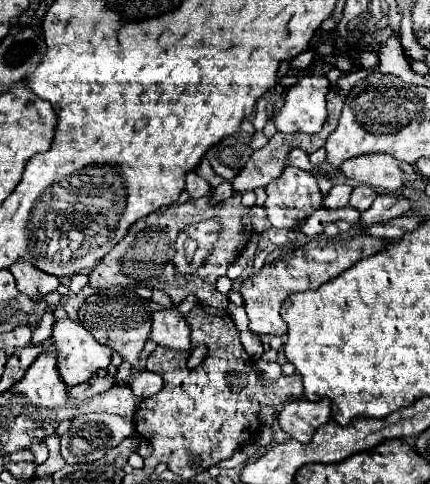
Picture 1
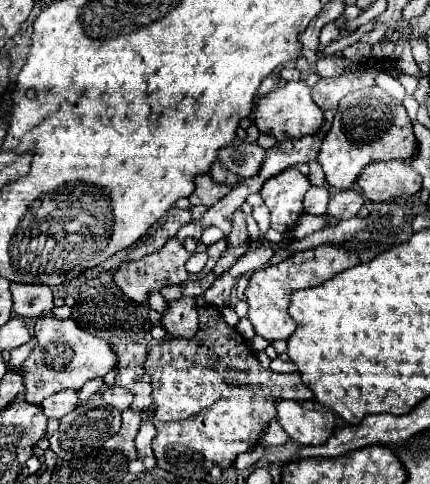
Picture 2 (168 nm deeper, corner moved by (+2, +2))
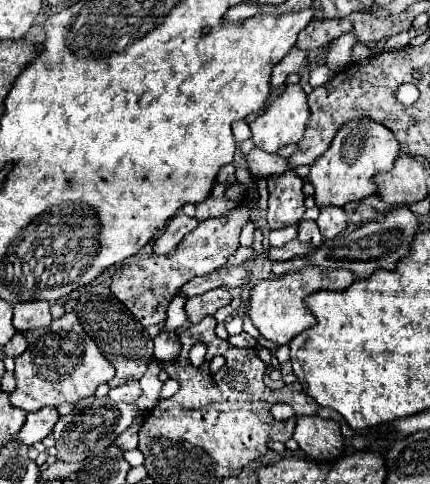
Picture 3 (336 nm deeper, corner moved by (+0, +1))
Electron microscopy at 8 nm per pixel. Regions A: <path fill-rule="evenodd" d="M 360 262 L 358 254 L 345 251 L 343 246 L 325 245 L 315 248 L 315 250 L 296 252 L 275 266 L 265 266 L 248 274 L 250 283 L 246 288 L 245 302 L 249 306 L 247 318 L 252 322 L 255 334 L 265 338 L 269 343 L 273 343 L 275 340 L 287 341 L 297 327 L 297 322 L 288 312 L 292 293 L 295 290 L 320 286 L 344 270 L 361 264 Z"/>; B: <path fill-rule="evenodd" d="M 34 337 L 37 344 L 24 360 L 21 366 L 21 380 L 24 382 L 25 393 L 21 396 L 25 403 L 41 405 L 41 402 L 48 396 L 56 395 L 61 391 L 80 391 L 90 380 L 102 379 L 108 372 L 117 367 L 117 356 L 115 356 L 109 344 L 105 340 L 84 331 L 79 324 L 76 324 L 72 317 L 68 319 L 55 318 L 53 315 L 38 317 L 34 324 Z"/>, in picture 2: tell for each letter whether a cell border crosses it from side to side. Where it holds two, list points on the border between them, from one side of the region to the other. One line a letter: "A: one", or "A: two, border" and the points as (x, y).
A: one
B: one

